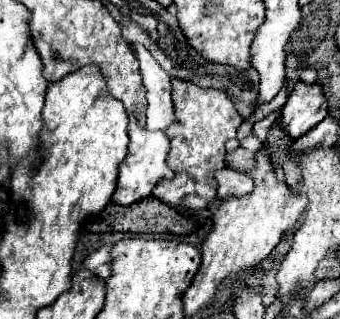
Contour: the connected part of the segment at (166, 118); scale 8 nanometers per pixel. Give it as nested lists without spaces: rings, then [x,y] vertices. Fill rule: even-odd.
[[[134,43],[136,57],[140,61],[140,75],[146,89],[148,109],[146,109],[146,127],[148,129],[166,129],[174,119],[174,107],[170,99],[170,77],[162,73],[162,67],[150,57],[148,49],[140,43]]]

